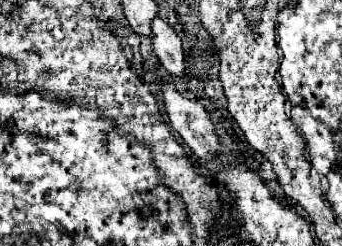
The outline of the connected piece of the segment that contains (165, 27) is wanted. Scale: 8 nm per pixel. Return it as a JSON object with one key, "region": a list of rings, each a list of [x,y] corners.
{"region":[[[159,16],[153,18],[151,22],[151,30],[153,30],[153,36],[151,36],[151,44],[153,44],[153,50],[159,58],[159,62],[163,64],[163,68],[173,74],[173,76],[181,76],[183,70],[185,70],[185,50],[181,46],[181,38],[177,36],[177,32],[167,24],[163,22]]]}

